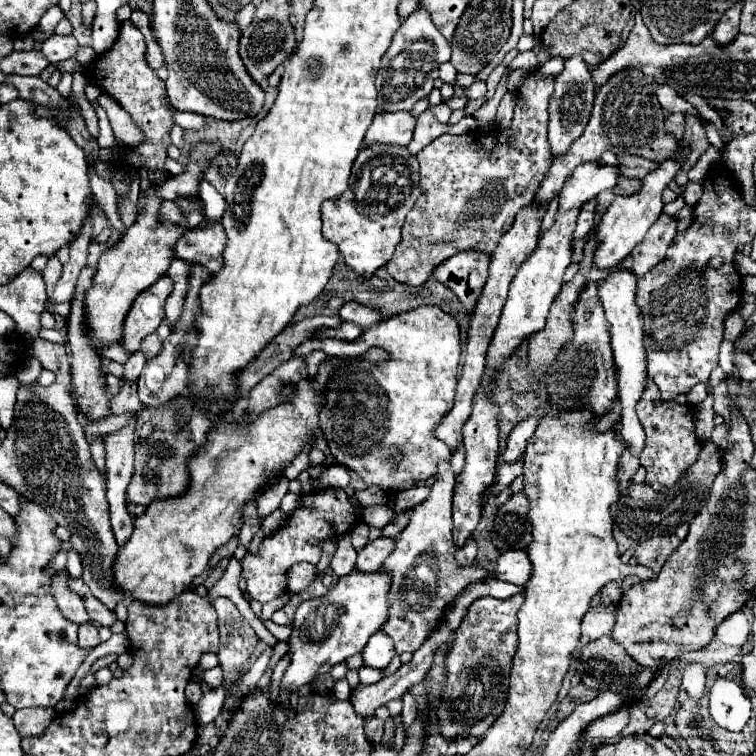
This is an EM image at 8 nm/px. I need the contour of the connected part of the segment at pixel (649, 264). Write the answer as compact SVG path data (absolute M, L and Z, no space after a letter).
M660 215L658 221L648 229L644 241L634 247L632 251L632 271L640 279L644 277L654 265L658 265L666 257L668 245L676 237L676 219L668 215Z

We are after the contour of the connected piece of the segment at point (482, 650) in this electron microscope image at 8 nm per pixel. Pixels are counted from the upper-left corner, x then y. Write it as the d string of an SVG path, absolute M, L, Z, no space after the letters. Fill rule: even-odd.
M514 595L510 599L482 597L470 605L464 621L454 631L452 645L446 661L446 693L448 705L440 701L438 719L442 733L450 739L462 735L482 737L490 725L502 715L508 697L508 675L512 669L512 659L518 645L518 609L524 597ZM480 665L480 669L478 669Z

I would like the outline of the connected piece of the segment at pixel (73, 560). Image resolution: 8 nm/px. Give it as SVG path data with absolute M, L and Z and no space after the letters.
M70 549L70 553L68 553L68 575L70 577L82 575L82 559L80 559L78 551L74 551L74 549Z

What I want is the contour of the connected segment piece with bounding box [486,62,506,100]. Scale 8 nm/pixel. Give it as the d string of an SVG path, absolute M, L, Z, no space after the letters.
M501 62L487 78L486 97L488 100L492 98L492 95L494 95L496 87L498 83L500 82L505 70L506 70L506 65L503 62Z

